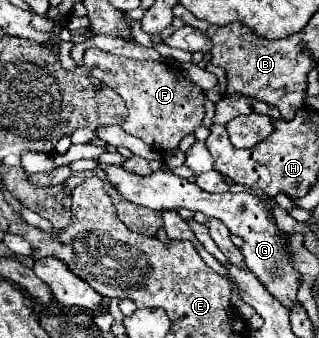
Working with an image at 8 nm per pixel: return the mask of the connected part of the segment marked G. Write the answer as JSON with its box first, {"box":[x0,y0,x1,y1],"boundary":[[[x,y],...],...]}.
{"box":[98,162,300,310],"boundary":[[[98,162],[98,168],[106,172],[106,178],[110,186],[130,200],[132,204],[152,208],[152,210],[178,210],[178,208],[188,208],[192,212],[202,212],[208,218],[218,218],[232,234],[238,234],[244,240],[244,246],[240,248],[246,266],[256,274],[256,278],[266,286],[266,290],[288,310],[292,310],[298,302],[296,292],[300,288],[300,272],[292,268],[292,256],[284,238],[284,232],[276,226],[276,220],[272,218],[268,206],[256,198],[250,192],[240,192],[240,194],[210,194],[202,192],[194,182],[184,180],[172,172],[152,172],[150,176],[138,176],[132,174],[120,166],[108,166]]]}

